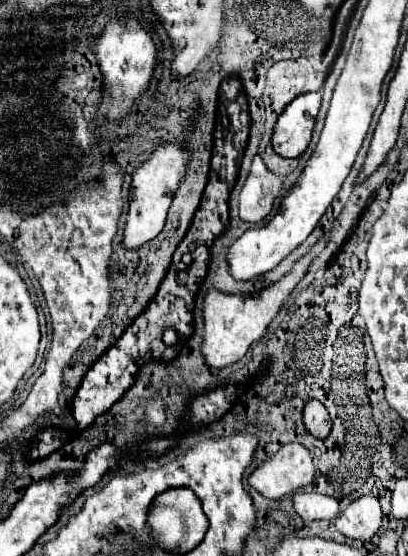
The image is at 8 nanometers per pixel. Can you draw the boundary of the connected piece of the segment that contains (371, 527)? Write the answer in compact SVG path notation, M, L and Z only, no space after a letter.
M375 496L353 500L335 520L337 530L351 540L369 540L381 526L381 504Z

